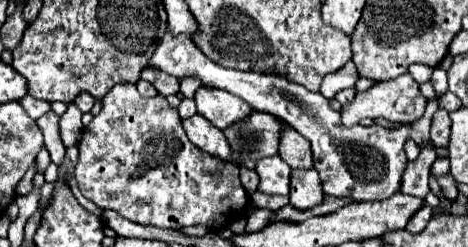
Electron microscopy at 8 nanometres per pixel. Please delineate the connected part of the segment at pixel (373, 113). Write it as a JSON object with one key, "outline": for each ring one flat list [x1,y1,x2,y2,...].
{"outline":[[405,73,405,75,397,77,397,79,373,83,371,89,363,91,363,93,357,93,351,103,343,105,339,113,341,113,343,125,347,125,347,127,357,125,357,123,359,123,361,119,365,119,365,117,373,117,373,119,383,117,383,119,393,121,393,123,413,123,413,121,417,121,419,117,423,117,425,105,427,105,427,99,421,95,419,85,415,83,415,79,413,79,409,73]]}

